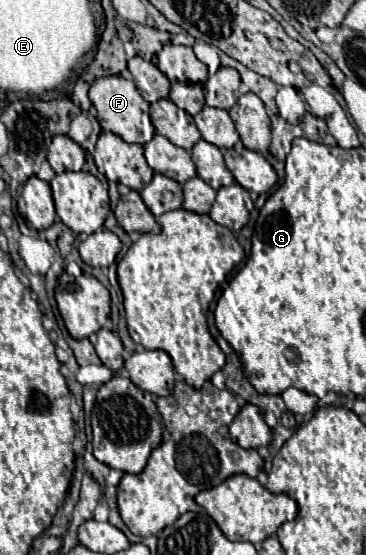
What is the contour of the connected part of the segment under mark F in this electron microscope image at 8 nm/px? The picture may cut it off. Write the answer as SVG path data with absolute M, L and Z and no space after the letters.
M106 76L94 80L90 86L90 100L96 108L96 118L106 132L114 132L126 142L136 142L136 144L146 144L154 136L154 126L150 122L148 114L148 102L140 96L136 84L132 80L126 80L122 76Z

